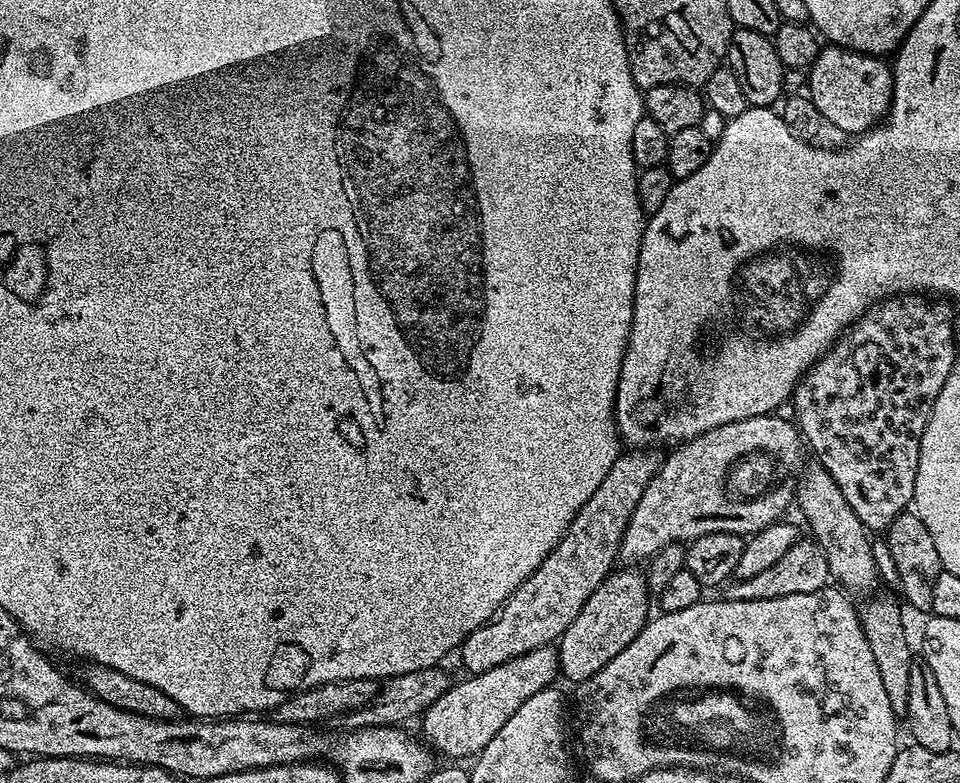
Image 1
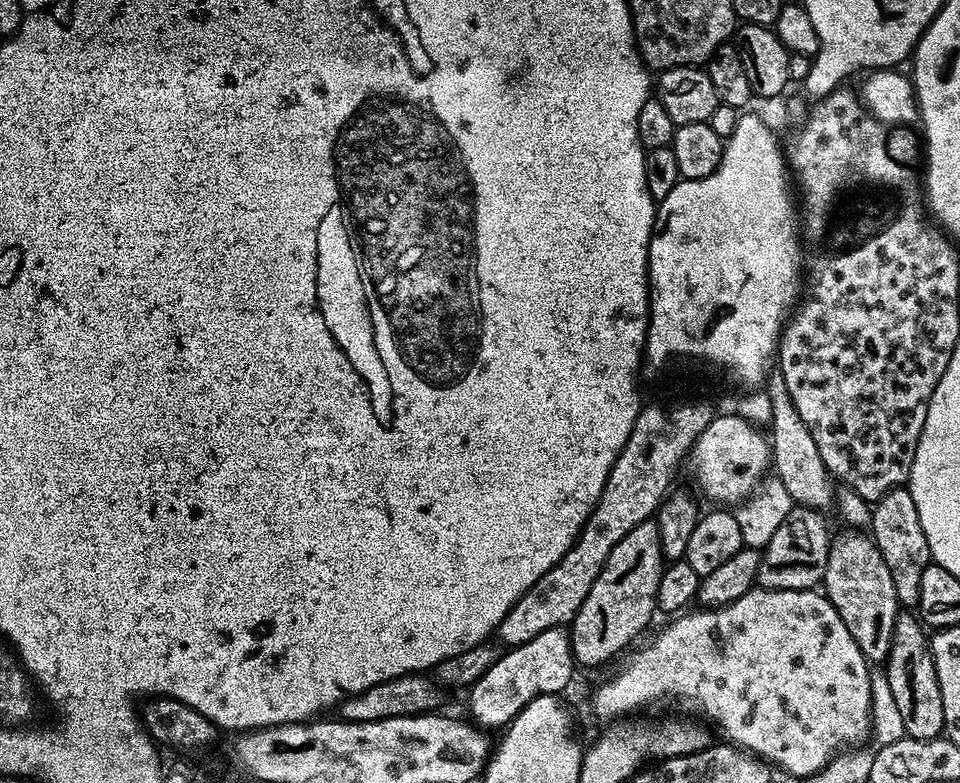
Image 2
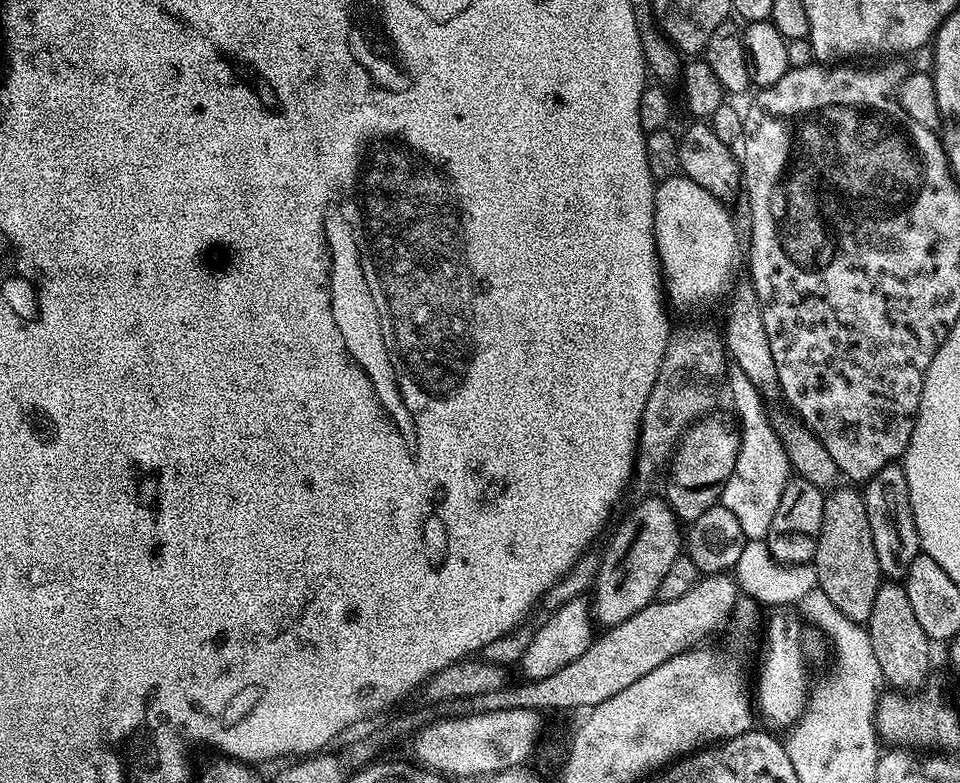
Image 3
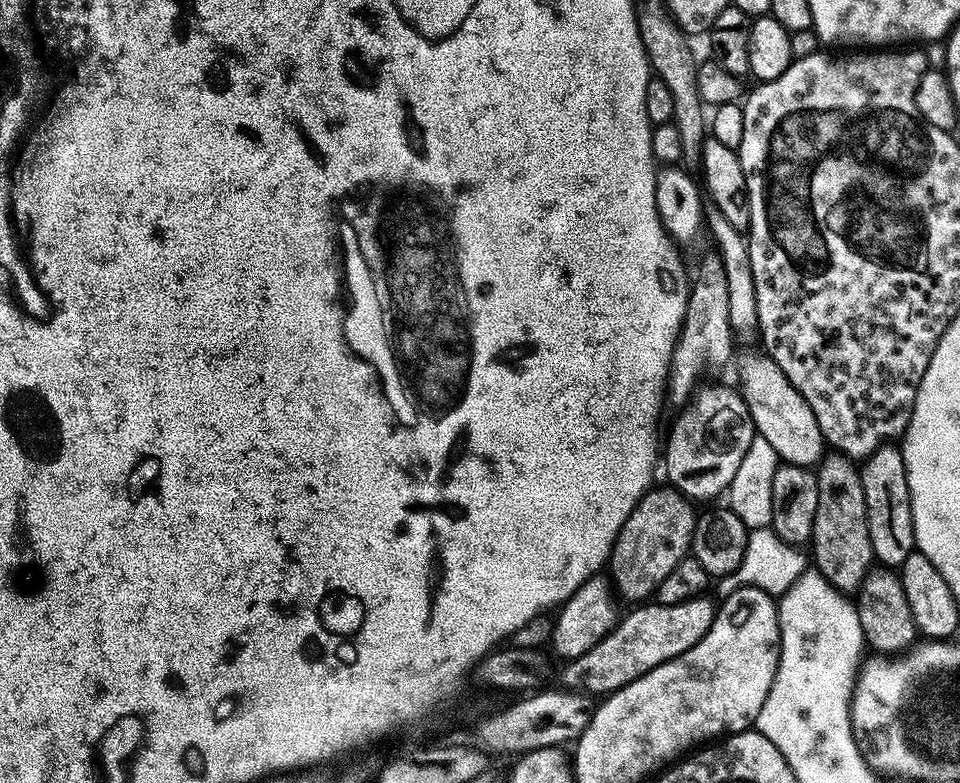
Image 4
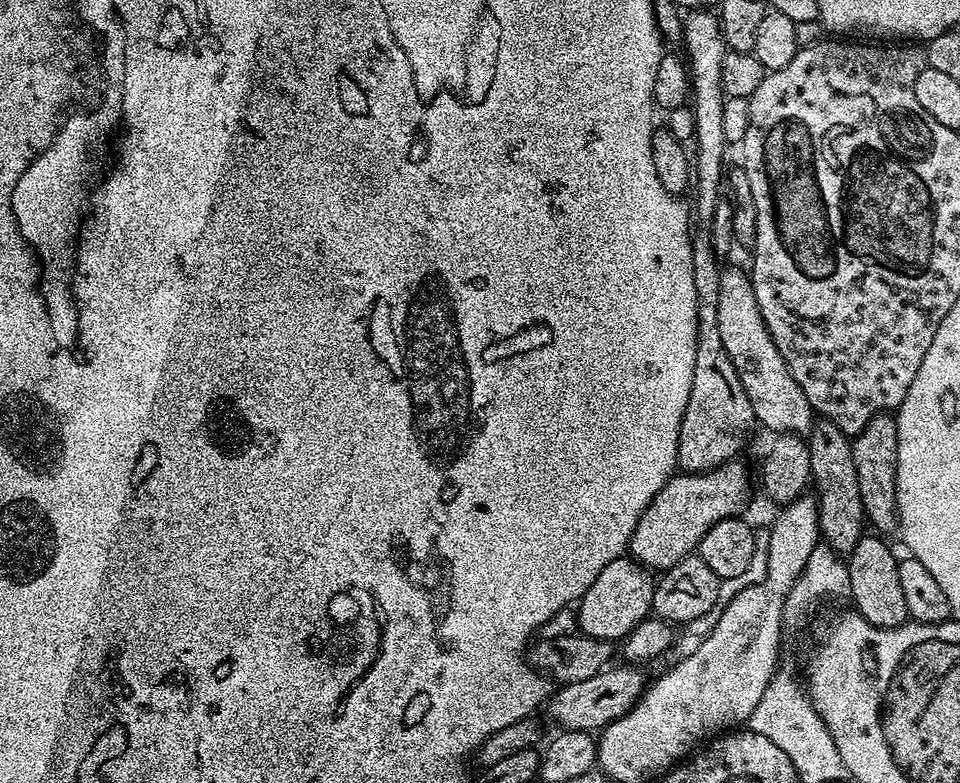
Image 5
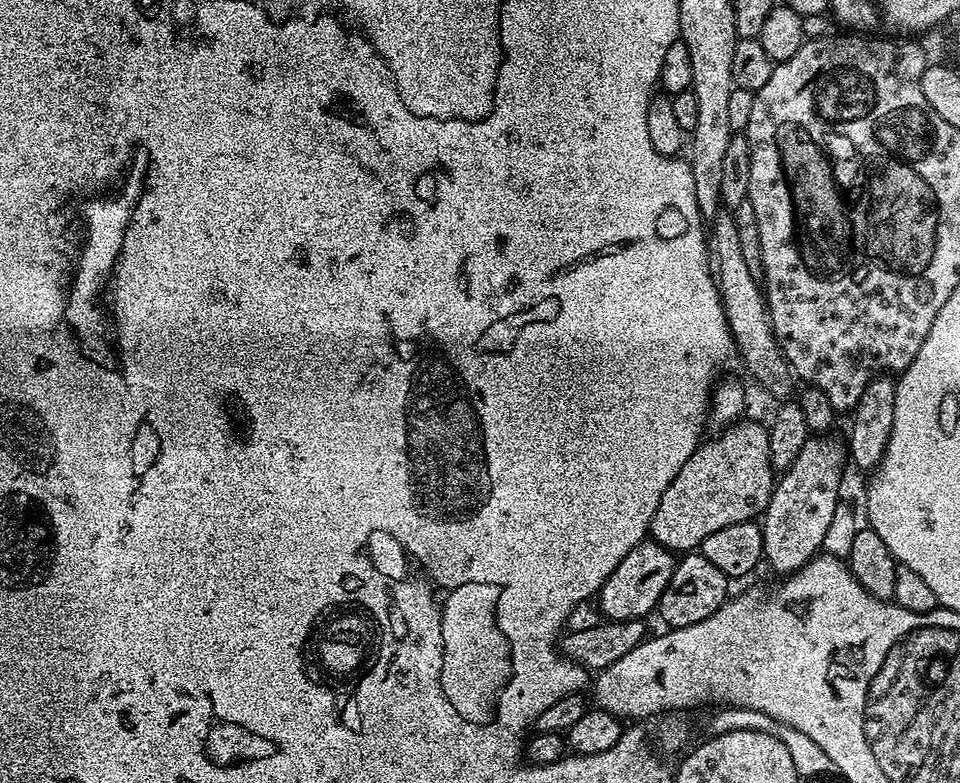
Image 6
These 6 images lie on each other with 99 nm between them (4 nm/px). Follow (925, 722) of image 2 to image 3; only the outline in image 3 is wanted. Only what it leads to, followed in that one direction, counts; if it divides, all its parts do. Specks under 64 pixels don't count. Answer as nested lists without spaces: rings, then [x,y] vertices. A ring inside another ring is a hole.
[[[881,583],[866,627],[870,646],[874,646],[874,655],[878,658],[885,681],[889,685],[892,683],[891,687],[901,694],[919,693],[927,685],[924,683],[928,680],[928,667],[932,664],[933,645],[926,630],[918,626],[918,617],[910,607],[910,598],[906,598],[903,583]]]

